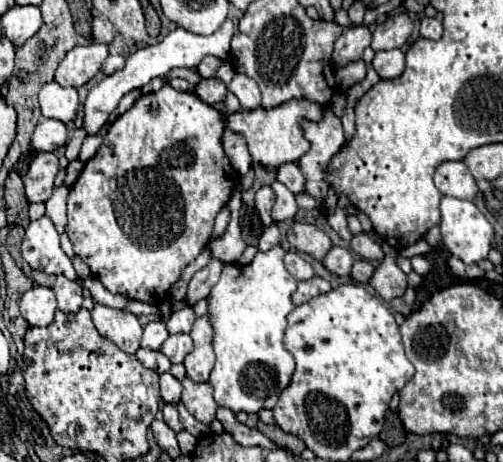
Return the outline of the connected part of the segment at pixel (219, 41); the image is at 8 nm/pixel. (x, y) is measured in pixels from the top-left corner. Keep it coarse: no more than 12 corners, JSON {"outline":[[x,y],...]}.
{"outline":[[232,20],[210,36],[176,28],[136,50],[84,102],[86,136],[100,134],[122,96],[208,54],[230,56]]}

